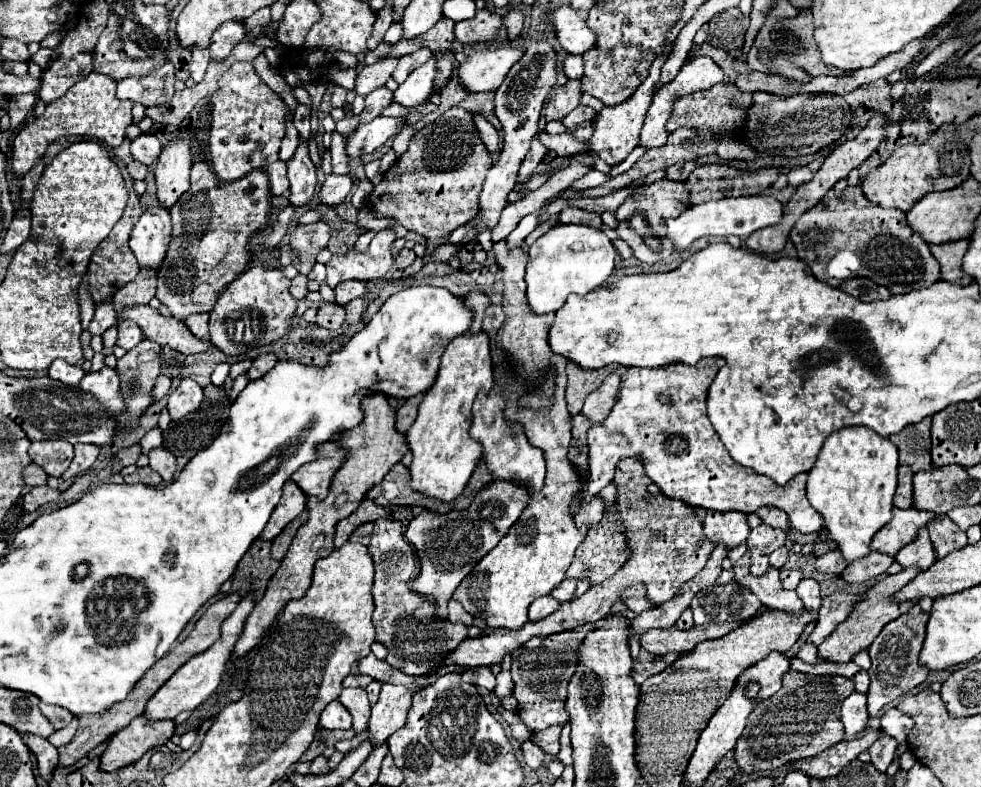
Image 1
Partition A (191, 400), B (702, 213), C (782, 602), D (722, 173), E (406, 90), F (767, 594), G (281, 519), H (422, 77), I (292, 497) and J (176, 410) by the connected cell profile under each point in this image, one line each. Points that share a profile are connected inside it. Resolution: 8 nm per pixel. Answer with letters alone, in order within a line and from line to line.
A J
B
C F
D
E H
G I

